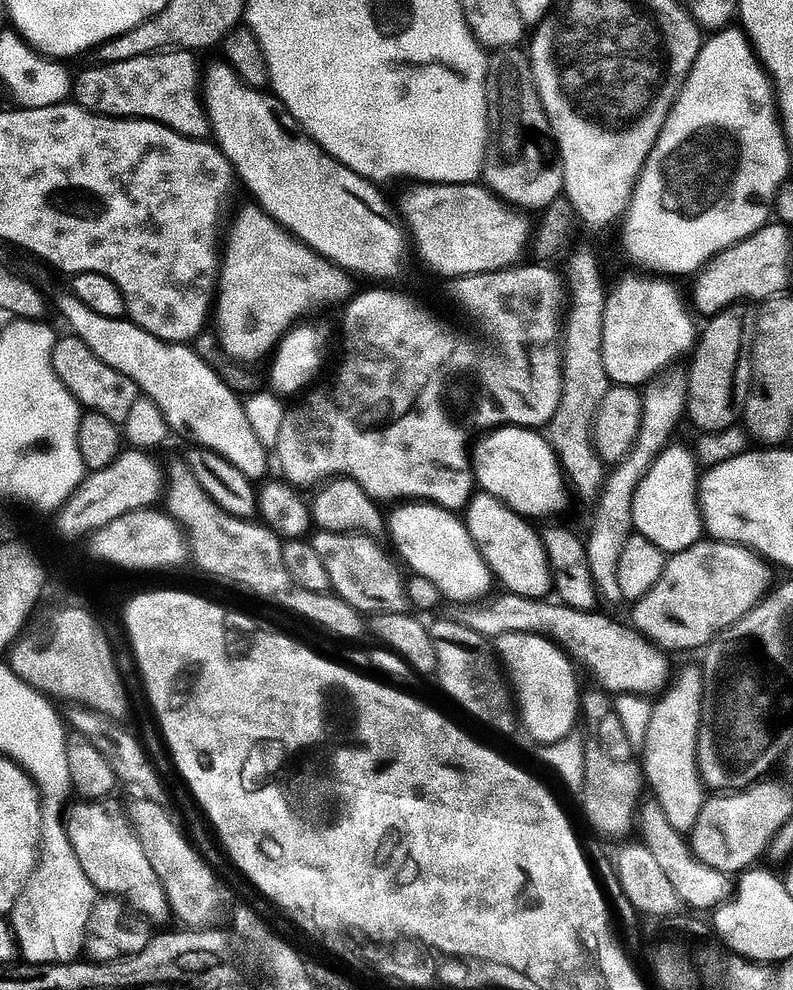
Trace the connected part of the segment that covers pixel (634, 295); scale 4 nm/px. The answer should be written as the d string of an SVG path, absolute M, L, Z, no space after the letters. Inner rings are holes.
M656 274L636 275L640 276L622 277L616 285L611 285L610 291L607 293L601 352L602 358L605 360L606 374L613 385L639 389L641 386L655 381L659 377L656 375L666 371L679 356L687 357L695 349L698 343L698 324L696 328L697 317L686 299L685 293L683 296L672 285L675 283L671 279L661 278Z

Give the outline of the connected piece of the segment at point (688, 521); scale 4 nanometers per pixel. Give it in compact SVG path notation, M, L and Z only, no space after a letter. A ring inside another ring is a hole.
M678 442L667 447L649 466L648 472L641 479L640 485L633 495L633 526L641 536L665 554L673 554L690 550L705 535L704 520L700 516L700 478L702 472L696 461L696 453L691 447L683 448Z

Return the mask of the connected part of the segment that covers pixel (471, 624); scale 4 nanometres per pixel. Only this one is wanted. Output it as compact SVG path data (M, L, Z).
M511 594L499 595L493 595L483 602L453 607L451 619L485 638L499 638L507 632L529 632L535 636L547 636L559 644L581 669L584 667L600 683L597 685L609 694L621 692L619 695L624 698L652 698L667 689L670 683L669 657L631 627L608 624L607 618L599 616L600 612L596 610L579 612L561 602L548 604L552 602Z

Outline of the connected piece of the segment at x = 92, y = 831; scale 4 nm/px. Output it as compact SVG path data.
M107 798L95 802L76 802L66 812L69 839L77 852L86 877L97 893L119 897L132 912L139 914L153 925L164 924L173 919L171 904L158 875L155 874L146 851L140 852L142 843L132 826L129 813L116 801Z

